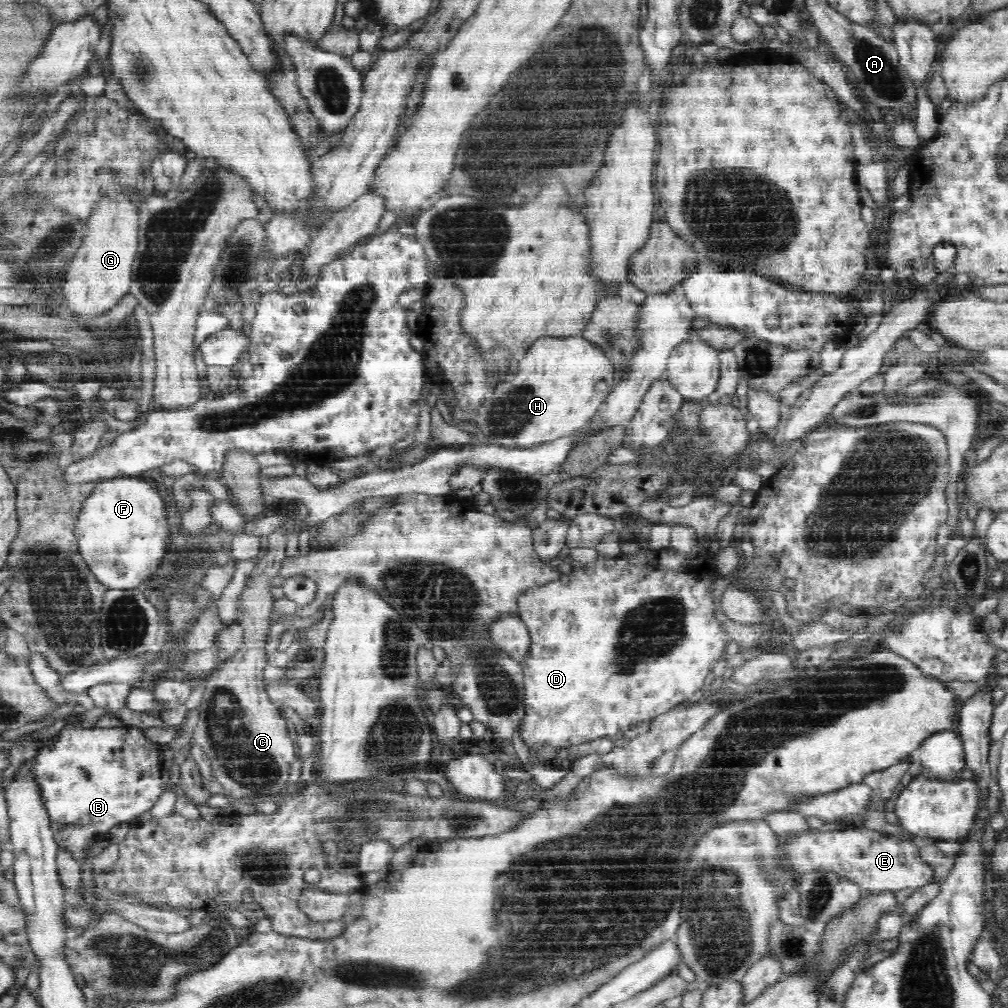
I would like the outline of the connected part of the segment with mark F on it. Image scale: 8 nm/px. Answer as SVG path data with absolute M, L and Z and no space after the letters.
M122 476L110 478L96 483L90 494L86 496L78 513L74 524L74 535L78 555L88 564L88 568L96 580L106 584L108 588L120 588L120 590L136 588L142 582L150 582L151 576L160 566L160 560L166 556L168 538L173 536L170 526L168 526L164 498L148 482L144 482L140 478L130 478L130 476L128 478Z

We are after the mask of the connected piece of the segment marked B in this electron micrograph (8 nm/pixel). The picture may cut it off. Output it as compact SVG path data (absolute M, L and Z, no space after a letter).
M69 725L60 732L54 746L37 749L39 753L34 765L54 838L59 846L68 848L77 859L82 858L85 851L90 850L92 841L101 839L110 826L126 820L137 820L150 811L166 790L166 782L161 774L159 745L145 738L142 730L135 727L75 728Z

